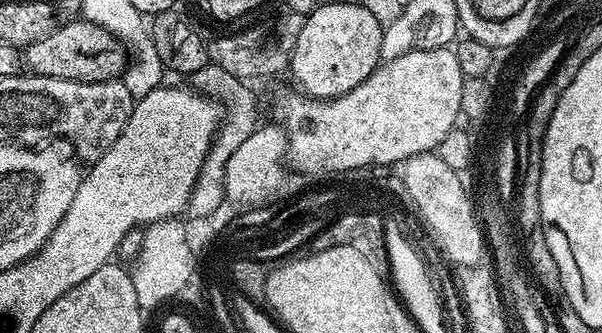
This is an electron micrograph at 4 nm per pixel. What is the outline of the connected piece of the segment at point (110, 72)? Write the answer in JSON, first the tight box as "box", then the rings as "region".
{"box":[22,18,127,84],"region":[[[83,18],[67,21],[50,35],[25,47],[22,52],[27,69],[37,76],[59,80],[100,84],[119,79],[127,71],[126,52],[118,44],[115,33]]]}

